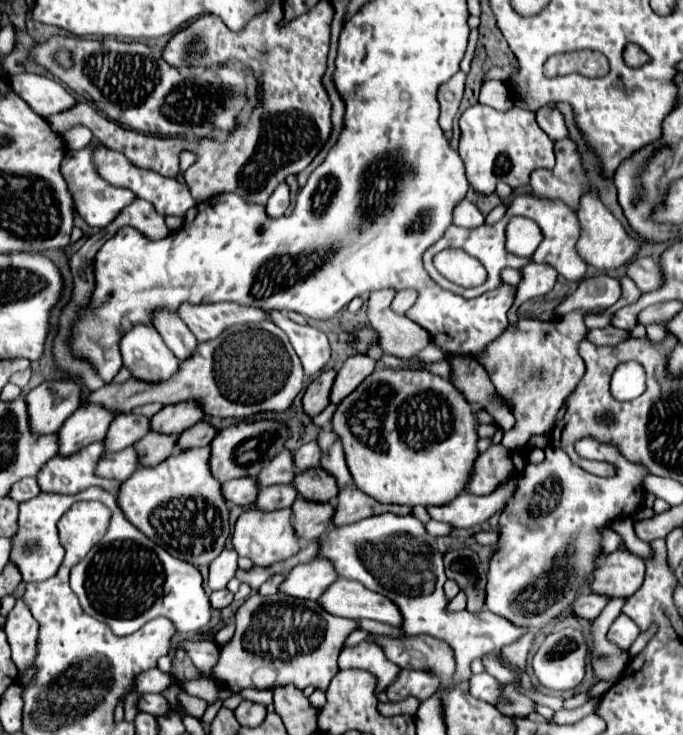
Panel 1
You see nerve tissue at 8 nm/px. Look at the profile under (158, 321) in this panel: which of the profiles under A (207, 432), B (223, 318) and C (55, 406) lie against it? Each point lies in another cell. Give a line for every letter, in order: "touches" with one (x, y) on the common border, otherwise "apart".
A: apart
B: touches (187, 327)
C: apart

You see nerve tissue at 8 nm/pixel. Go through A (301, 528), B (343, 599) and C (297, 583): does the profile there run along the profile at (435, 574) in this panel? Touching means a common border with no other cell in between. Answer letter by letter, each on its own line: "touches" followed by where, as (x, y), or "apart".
A: touches (325, 532)
B: touches (378, 592)
C: touches (331, 565)

